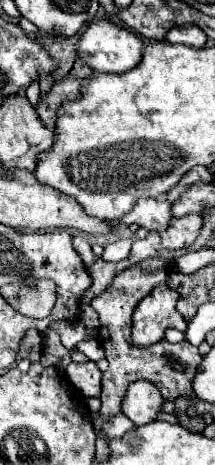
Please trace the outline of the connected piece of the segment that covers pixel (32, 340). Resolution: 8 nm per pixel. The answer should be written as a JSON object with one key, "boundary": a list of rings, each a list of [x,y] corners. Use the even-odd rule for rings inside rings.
{"boundary":[[[28,331],[28,337],[22,339],[20,343],[20,351],[16,355],[16,363],[20,363],[22,359],[28,359],[30,363],[38,363],[42,355],[42,345],[40,345],[40,333],[38,331]]]}

